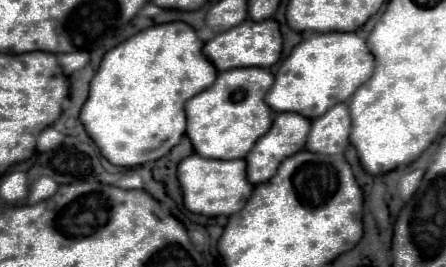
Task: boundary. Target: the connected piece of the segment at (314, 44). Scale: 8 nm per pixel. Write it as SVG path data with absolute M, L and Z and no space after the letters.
M326 32L308 34L296 52L292 48L290 56L282 62L274 86L266 94L266 104L274 112L298 112L310 120L324 114L328 108L348 102L352 94L372 76L372 54L368 54L366 40L356 32Z

